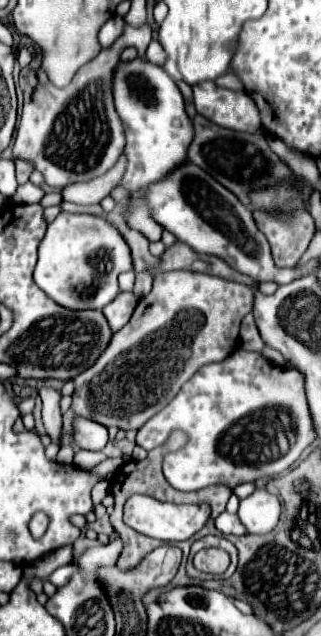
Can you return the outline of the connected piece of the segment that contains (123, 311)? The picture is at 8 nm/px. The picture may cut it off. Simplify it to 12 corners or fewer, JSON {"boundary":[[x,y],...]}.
{"boundary":[[119,293],[103,313],[113,331],[129,321],[137,297]]}

